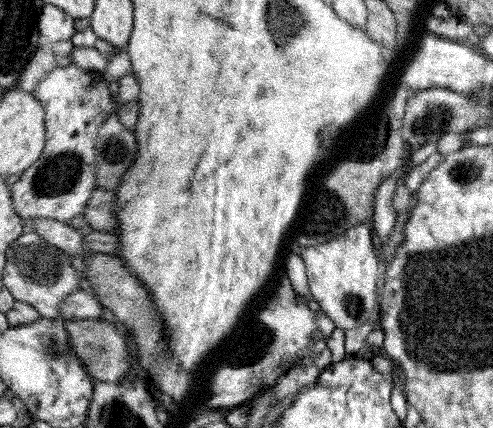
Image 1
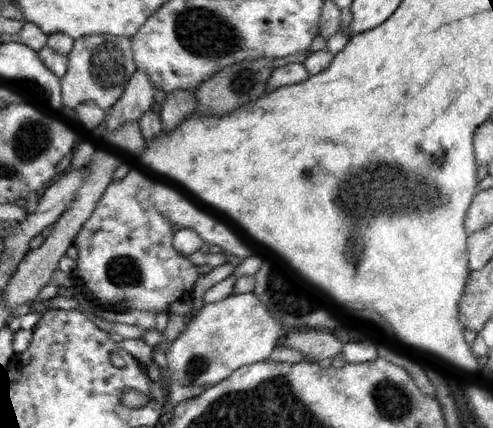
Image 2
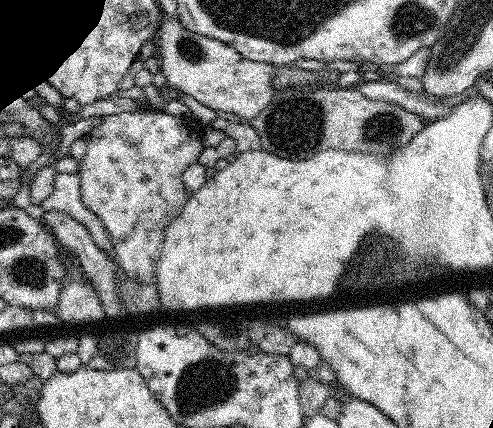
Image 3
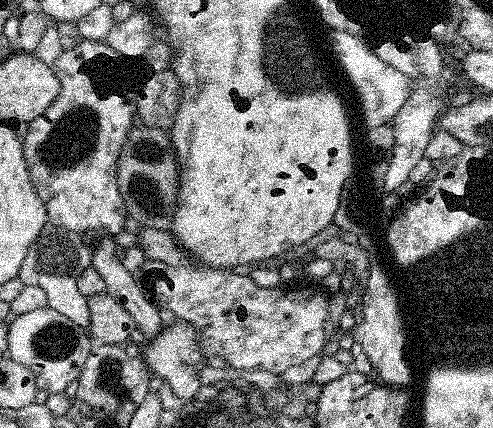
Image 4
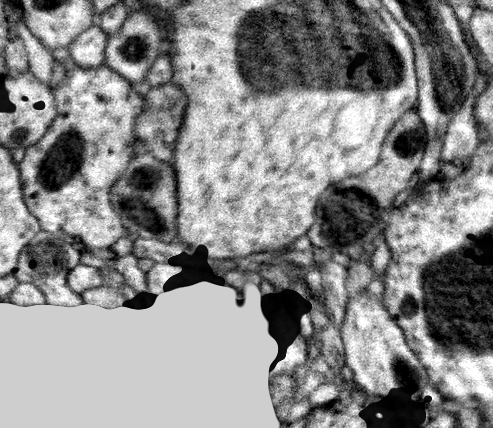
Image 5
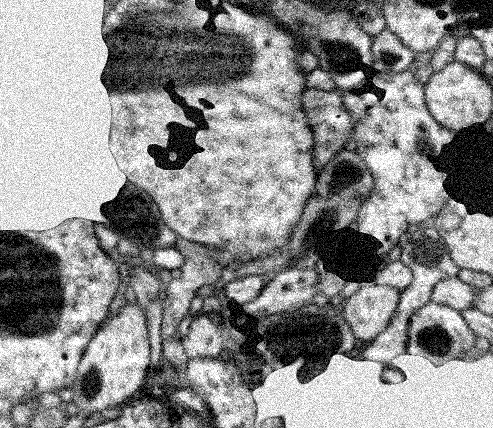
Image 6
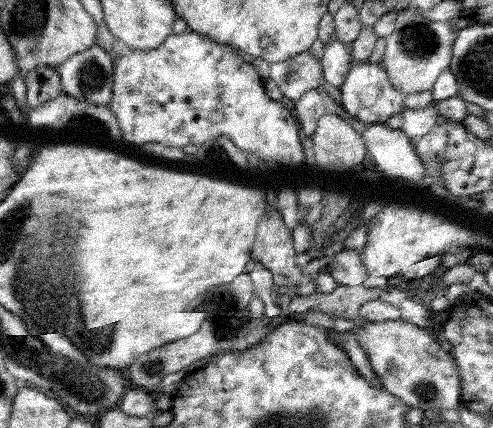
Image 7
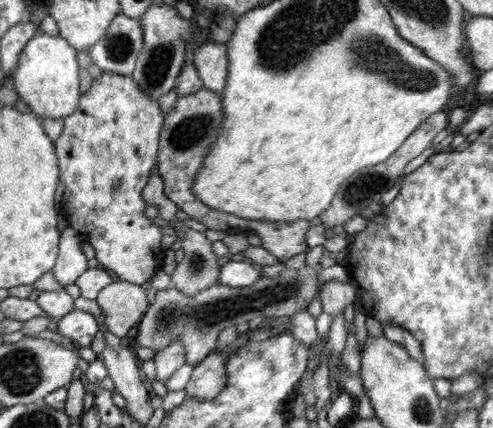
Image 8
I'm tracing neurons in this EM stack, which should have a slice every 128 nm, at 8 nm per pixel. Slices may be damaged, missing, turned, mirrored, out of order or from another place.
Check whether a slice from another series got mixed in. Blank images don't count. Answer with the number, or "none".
none

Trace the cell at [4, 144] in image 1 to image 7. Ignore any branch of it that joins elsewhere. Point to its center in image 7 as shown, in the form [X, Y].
[140, 12]

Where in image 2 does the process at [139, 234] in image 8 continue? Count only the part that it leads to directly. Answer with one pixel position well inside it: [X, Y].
[192, 36]

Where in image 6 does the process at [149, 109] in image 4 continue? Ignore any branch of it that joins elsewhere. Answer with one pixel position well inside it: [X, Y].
[332, 125]

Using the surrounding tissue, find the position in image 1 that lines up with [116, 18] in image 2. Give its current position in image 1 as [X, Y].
[4, 239]

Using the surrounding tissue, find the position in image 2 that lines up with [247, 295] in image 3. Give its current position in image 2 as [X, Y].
[239, 181]

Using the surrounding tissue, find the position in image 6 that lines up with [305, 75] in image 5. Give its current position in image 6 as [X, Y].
[193, 85]

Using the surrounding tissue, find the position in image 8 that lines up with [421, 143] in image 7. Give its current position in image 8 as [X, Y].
[102, 384]

